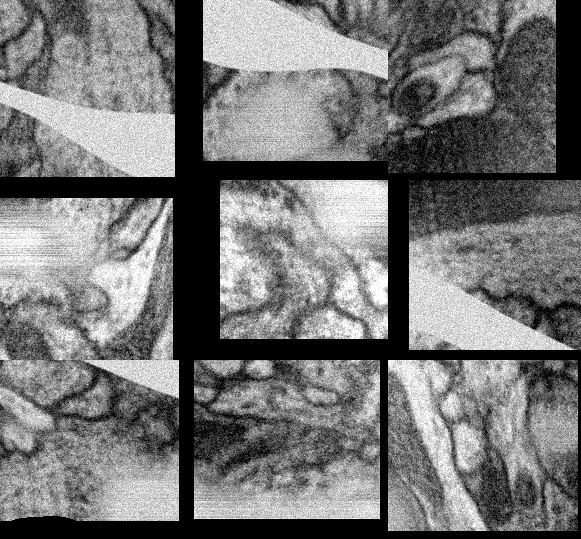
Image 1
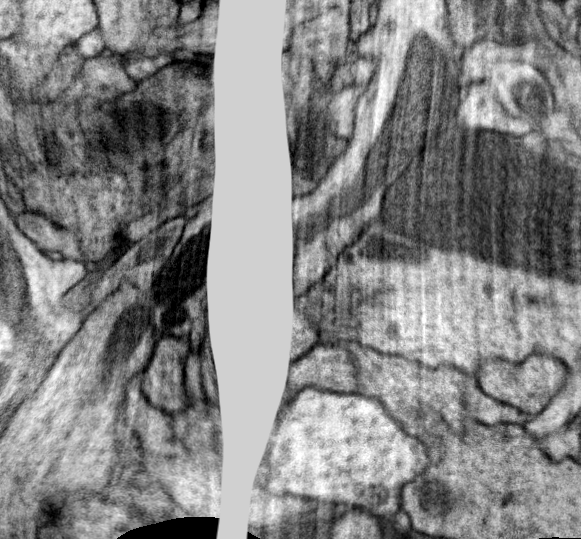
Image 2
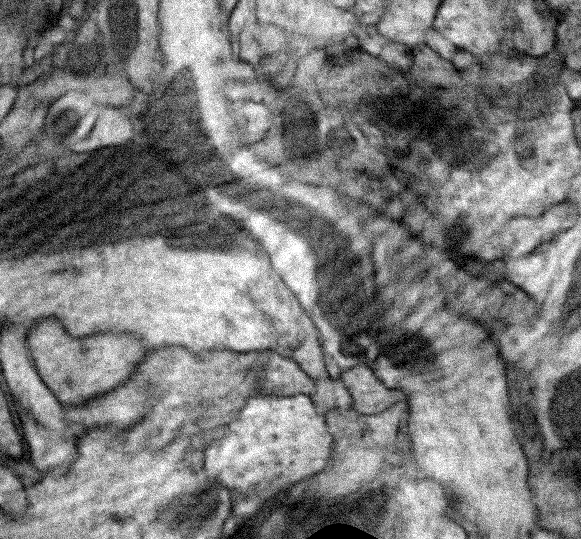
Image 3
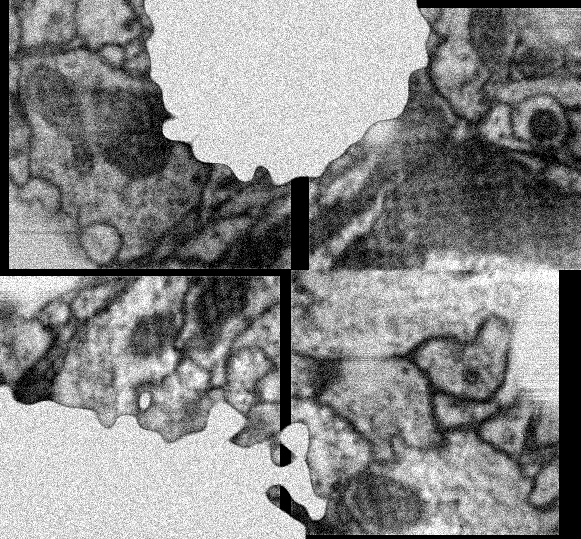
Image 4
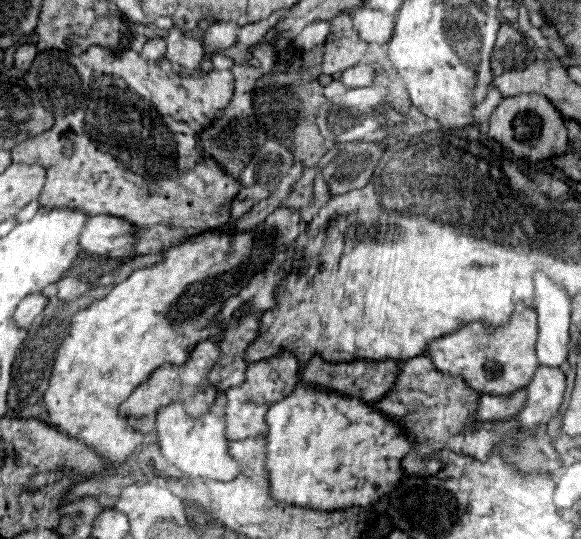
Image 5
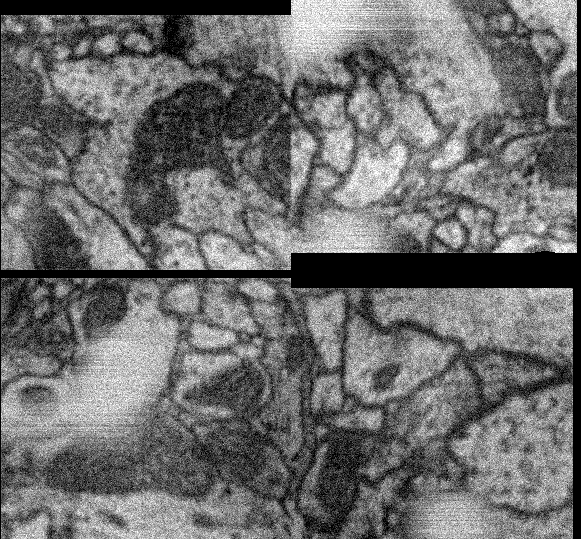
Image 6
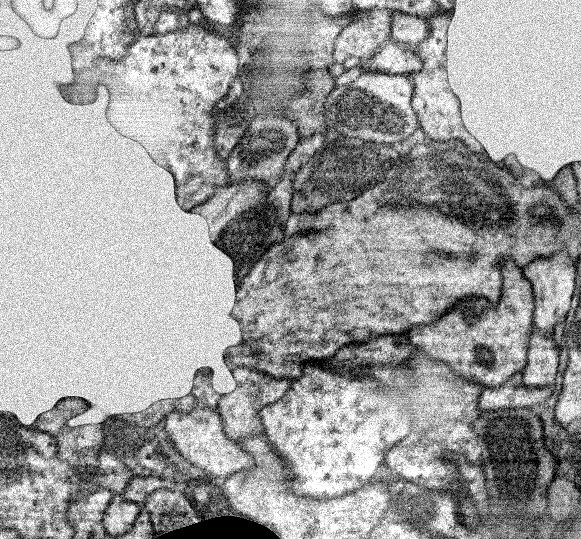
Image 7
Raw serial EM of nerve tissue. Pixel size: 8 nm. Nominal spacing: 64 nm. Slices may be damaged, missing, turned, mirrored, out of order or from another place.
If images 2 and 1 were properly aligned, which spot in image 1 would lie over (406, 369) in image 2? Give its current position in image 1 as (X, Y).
(229, 329)

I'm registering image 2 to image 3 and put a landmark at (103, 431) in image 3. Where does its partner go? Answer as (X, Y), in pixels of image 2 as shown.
(509, 429)

